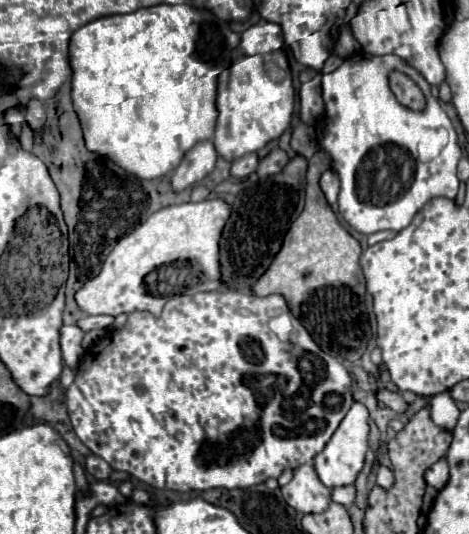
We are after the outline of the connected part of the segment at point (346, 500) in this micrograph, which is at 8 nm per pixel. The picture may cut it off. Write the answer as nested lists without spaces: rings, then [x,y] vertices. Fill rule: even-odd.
[[[355,485],[335,487],[335,489],[333,489],[333,501],[349,509],[349,507],[353,505],[353,501],[355,501]]]

